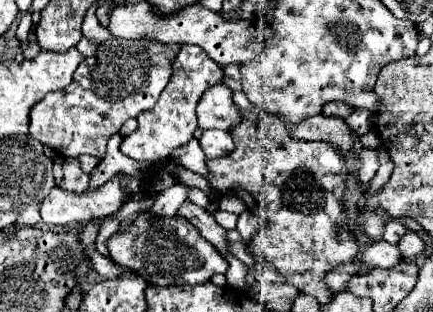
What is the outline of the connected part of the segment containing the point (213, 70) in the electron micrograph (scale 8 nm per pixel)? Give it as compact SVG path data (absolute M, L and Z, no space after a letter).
M182 45L180 55L178 59L174 59L172 65L172 77L166 89L162 91L158 105L150 109L150 113L142 113L142 117L138 117L138 129L122 139L120 151L126 157L132 157L134 161L146 161L154 167L160 167L166 159L170 159L170 153L176 147L182 147L192 139L194 129L198 127L194 109L200 99L200 93L204 93L208 87L220 81L222 81L222 67L218 63L214 63L202 49L194 45Z

